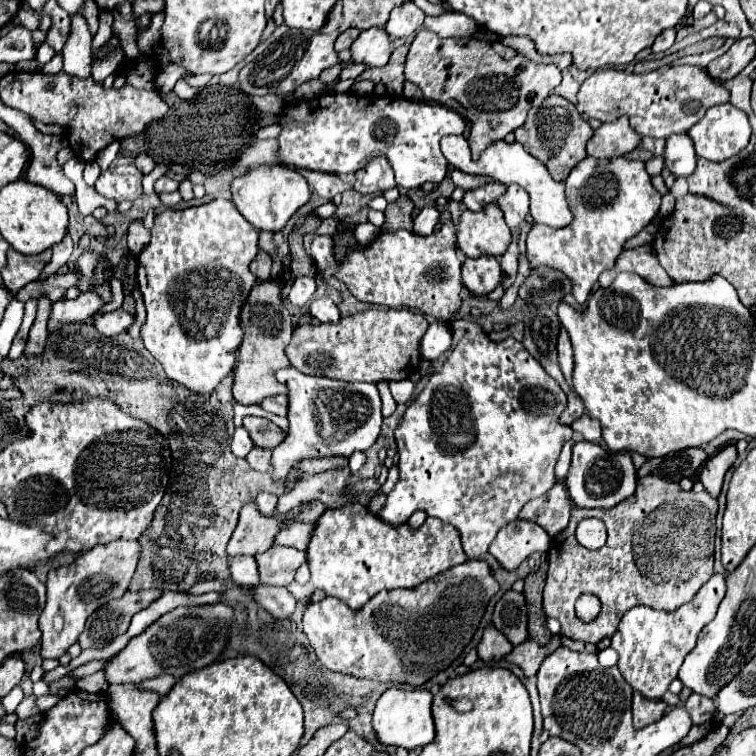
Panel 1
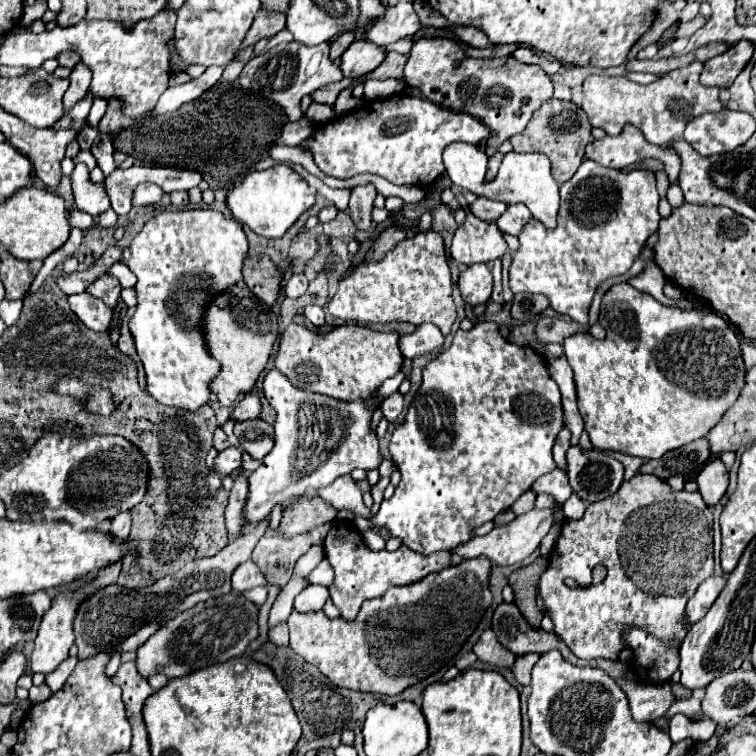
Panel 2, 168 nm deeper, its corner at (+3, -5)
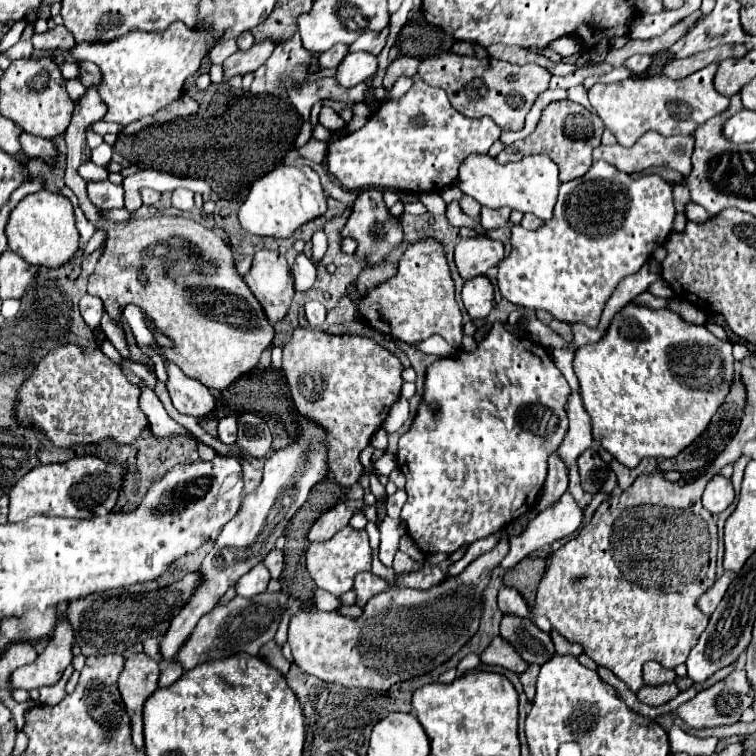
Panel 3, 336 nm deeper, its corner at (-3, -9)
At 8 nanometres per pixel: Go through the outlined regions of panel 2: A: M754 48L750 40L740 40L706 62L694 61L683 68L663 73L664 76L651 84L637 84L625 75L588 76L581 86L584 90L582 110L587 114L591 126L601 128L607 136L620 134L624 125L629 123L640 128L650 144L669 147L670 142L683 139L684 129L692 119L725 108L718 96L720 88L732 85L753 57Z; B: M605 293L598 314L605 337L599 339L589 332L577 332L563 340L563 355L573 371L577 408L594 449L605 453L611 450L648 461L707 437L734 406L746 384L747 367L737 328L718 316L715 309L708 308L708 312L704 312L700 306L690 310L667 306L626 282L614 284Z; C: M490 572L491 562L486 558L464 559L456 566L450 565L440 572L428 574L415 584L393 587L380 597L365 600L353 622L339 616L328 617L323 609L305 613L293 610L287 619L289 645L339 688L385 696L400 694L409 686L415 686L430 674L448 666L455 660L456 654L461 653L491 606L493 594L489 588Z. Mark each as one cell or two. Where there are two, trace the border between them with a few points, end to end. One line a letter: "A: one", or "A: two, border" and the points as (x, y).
A: two, border (703, 63), (699, 80), (706, 86), (716, 86), (719, 89)
B: one
C: one

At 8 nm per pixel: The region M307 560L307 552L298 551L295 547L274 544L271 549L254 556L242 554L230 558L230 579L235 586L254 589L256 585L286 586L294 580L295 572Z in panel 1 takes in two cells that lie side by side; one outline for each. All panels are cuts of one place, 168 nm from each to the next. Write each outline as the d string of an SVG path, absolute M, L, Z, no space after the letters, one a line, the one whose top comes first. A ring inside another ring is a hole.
M274 544L271 549L254 555L260 575L260 584L286 586L294 580L295 572L307 560L307 552L295 547Z
M242 554L230 558L230 579L235 586L244 586L254 589L260 585L260 575L257 562L252 555Z

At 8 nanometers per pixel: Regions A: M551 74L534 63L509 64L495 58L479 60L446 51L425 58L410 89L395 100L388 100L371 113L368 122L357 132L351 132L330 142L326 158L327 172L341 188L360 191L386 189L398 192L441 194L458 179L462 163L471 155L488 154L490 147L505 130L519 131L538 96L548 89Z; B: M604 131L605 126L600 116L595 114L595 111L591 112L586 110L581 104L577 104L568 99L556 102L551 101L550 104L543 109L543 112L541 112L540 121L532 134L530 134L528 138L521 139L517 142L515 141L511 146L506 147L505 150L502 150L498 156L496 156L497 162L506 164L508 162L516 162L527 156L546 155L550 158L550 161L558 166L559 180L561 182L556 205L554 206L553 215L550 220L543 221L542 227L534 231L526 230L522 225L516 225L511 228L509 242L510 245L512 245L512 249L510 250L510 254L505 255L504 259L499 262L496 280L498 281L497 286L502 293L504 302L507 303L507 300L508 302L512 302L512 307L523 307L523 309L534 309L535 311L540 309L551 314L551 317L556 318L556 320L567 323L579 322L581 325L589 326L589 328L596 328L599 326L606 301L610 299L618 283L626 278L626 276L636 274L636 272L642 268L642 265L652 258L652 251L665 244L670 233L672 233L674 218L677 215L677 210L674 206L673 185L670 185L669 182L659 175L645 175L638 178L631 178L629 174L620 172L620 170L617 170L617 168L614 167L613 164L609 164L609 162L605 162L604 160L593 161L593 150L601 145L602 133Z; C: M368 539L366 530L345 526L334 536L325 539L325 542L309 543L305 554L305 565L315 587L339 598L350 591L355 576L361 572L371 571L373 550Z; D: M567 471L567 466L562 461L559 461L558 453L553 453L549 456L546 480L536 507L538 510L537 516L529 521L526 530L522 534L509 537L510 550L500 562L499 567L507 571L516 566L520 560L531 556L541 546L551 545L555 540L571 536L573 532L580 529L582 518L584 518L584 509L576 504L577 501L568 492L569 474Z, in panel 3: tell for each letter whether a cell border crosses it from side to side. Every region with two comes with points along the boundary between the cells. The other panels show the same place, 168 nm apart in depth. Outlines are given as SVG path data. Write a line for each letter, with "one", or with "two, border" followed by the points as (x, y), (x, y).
A: two, border (416, 78), (440, 87), (449, 103), (463, 115), (477, 118), (487, 114), (504, 130)
B: two, border (593, 161), (582, 175), (561, 183)
C: one
D: two, border (567, 491), (550, 505), (538, 511)

